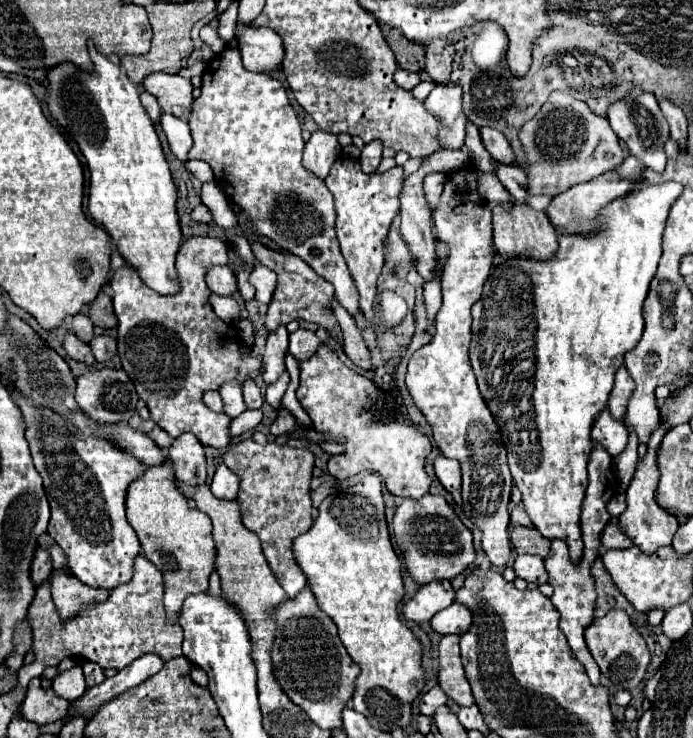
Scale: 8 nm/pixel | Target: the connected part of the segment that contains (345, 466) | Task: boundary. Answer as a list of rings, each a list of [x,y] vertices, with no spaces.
[[[320,344],[314,356],[300,362],[300,386],[296,390],[296,396],[302,408],[308,412],[312,428],[318,434],[328,434],[332,436],[332,440],[344,440],[344,452],[328,458],[328,474],[344,480],[358,472],[376,472],[382,476],[390,494],[420,498],[428,492],[432,480],[424,472],[424,460],[432,450],[430,438],[414,422],[410,422],[408,414],[404,414],[402,406],[396,402],[396,396],[390,390],[382,390],[366,376],[360,376],[358,372],[350,370],[328,344]]]

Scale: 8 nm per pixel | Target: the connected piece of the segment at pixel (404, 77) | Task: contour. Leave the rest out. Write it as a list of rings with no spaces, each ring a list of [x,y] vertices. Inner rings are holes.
[[[398,68],[398,70],[394,72],[394,82],[396,82],[400,88],[404,88],[404,90],[412,90],[412,86],[416,86],[416,82],[420,82],[420,76],[418,76],[418,74],[412,74],[412,72],[408,72],[408,70]]]

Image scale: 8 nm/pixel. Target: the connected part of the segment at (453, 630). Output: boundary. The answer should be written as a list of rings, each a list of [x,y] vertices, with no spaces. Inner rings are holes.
[[[454,602],[452,606],[440,610],[430,620],[430,624],[442,636],[444,634],[462,634],[472,624],[472,614],[468,614],[468,608],[466,606],[460,606],[460,604]]]

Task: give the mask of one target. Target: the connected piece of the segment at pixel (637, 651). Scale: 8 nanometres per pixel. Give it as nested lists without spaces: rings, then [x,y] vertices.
[[[614,608],[614,610],[608,610],[604,616],[596,616],[592,620],[592,624],[584,630],[584,638],[586,638],[586,644],[588,644],[596,664],[600,666],[602,674],[612,684],[618,684],[618,686],[630,690],[644,680],[644,674],[648,670],[652,656],[650,656],[650,650],[646,646],[646,640],[632,626],[632,622],[624,610]]]

